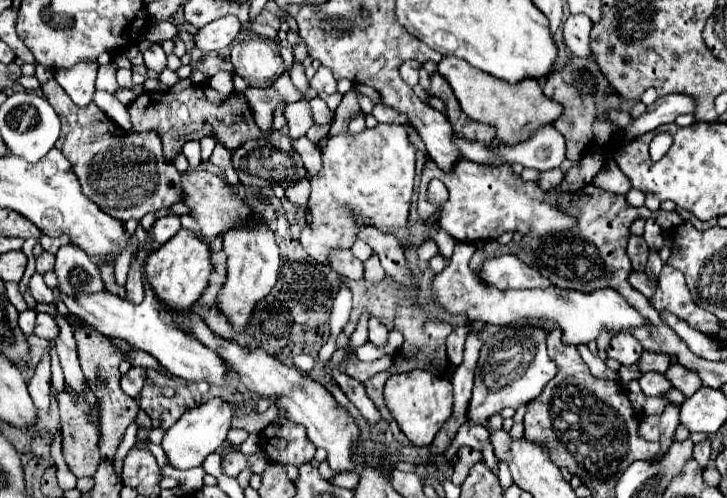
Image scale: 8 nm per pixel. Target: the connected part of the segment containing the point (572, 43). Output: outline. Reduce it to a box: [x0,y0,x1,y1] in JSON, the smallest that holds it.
[563,14,593,58]

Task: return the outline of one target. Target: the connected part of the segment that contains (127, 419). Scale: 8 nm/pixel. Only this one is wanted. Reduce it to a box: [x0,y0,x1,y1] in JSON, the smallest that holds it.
[75,326,139,462]

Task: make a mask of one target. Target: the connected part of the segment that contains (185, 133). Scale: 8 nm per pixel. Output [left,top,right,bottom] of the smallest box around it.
[129,84,265,162]

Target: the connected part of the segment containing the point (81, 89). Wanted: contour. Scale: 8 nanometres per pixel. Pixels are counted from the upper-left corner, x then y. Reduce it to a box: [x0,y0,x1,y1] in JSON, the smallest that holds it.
[55,62,97,106]

